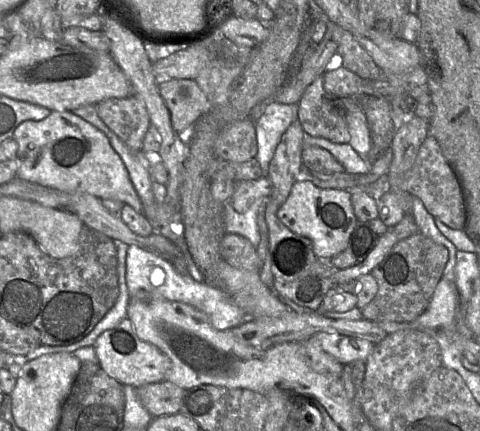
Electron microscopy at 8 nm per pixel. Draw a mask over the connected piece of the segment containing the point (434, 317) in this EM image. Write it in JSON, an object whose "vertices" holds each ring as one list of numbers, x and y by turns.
{"vertices":[[441,278,427,309,415,321,424,328,452,329,458,307,459,294,455,282]]}

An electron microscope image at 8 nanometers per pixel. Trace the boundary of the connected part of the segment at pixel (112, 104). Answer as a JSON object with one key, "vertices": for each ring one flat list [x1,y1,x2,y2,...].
{"vertices":[[136,96,110,98,96,104,104,124,133,151,142,150,150,119,145,105]]}

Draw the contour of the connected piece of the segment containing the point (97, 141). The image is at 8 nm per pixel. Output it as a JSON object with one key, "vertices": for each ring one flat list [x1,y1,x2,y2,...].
{"vertices":[[51,111,40,121,26,120,14,130,12,139,18,144,16,178,65,193,88,193,100,200,120,201,136,212,143,212,143,205,129,178,120,156,106,136,97,128,71,111]]}

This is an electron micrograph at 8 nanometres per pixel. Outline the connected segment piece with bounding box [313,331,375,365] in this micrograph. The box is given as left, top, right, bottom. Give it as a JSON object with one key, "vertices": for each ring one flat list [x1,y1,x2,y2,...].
{"vertices":[[320,331,313,335,320,342,323,350,342,365,356,360,366,361,375,344,360,338,342,335,338,332]]}

